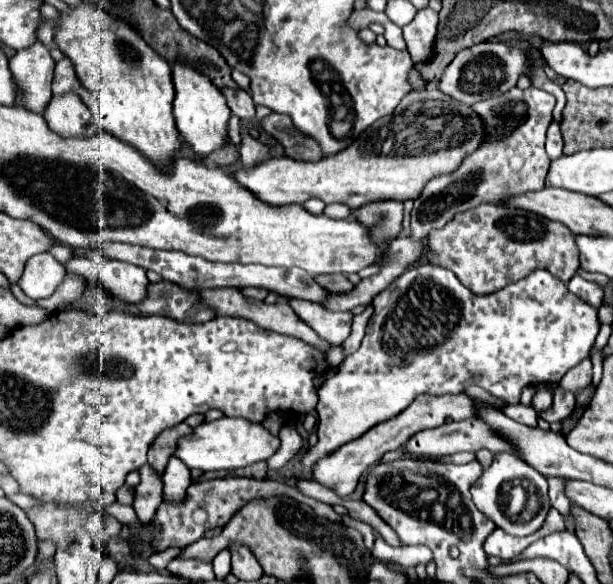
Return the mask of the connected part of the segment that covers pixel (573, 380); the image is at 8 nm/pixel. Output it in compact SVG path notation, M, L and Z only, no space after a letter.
M586 358L586 360L582 360L582 364L574 366L570 372L566 372L566 376L560 380L560 386L570 392L580 392L590 382L592 382L592 362L590 362L590 358Z

